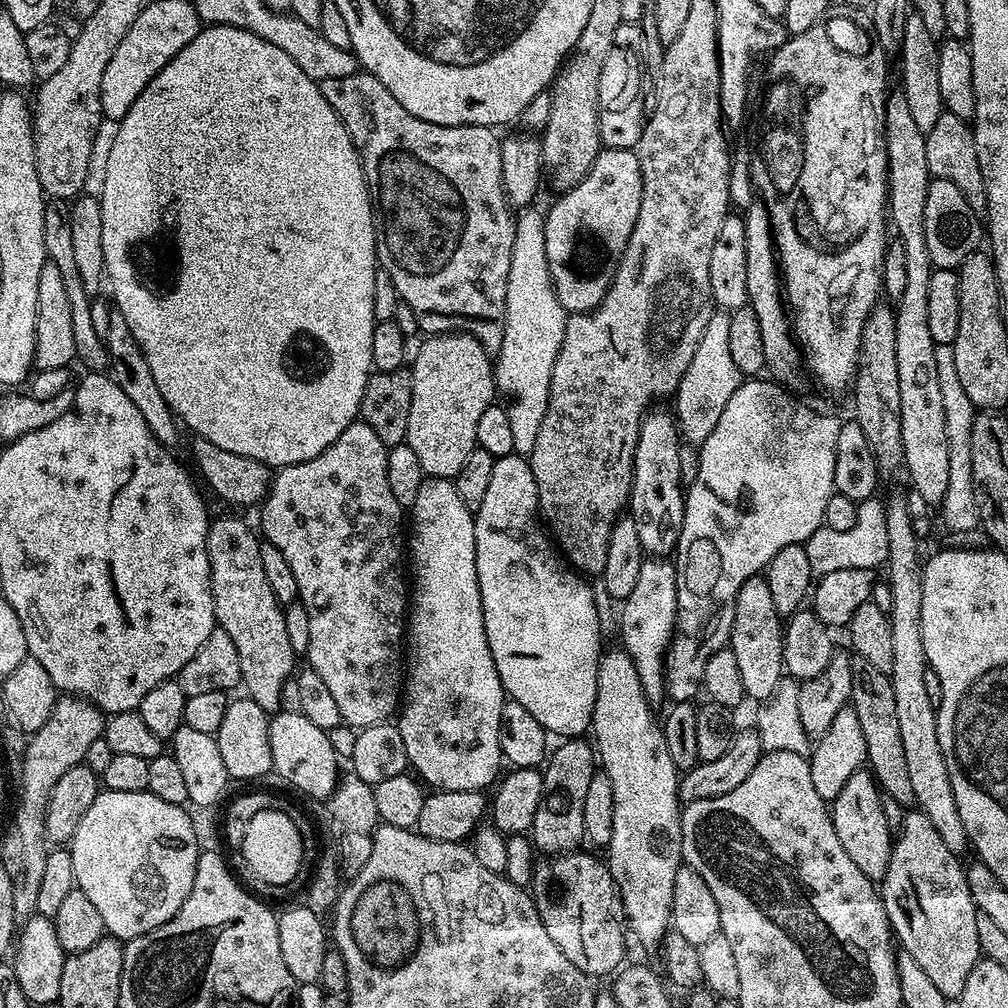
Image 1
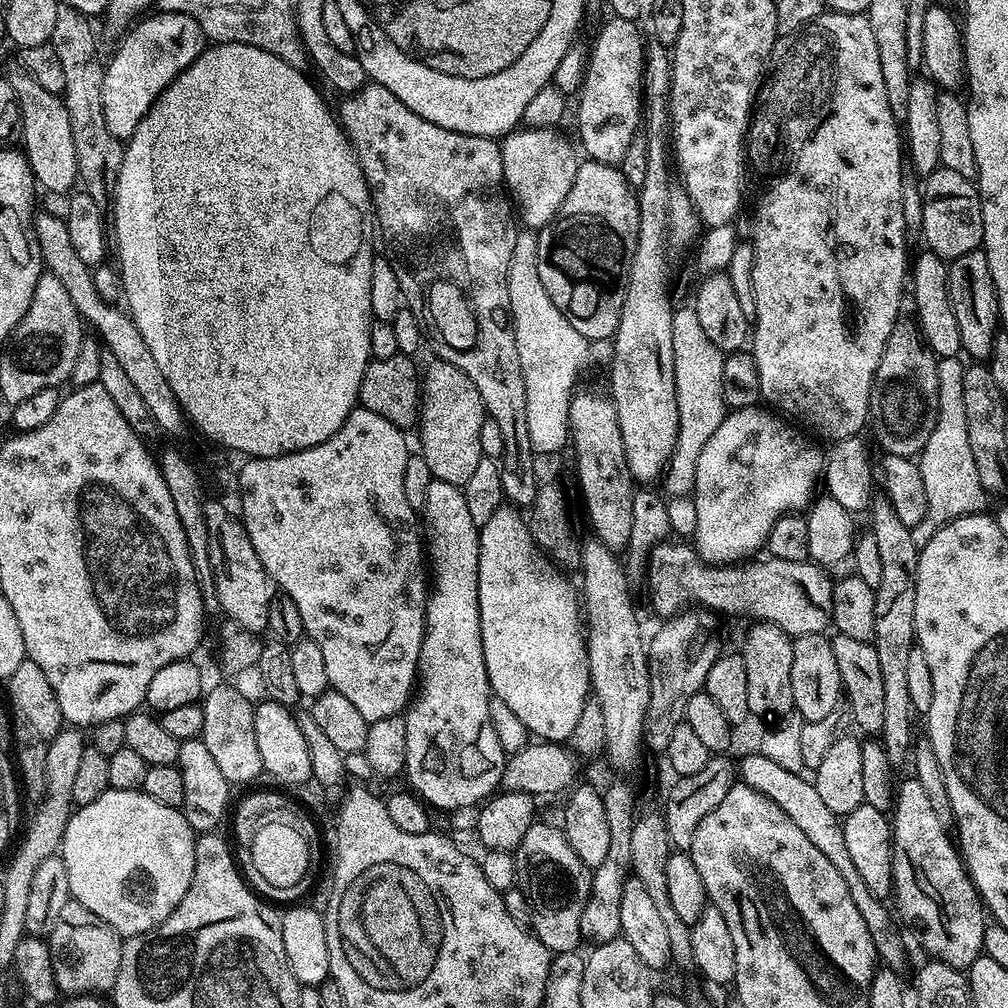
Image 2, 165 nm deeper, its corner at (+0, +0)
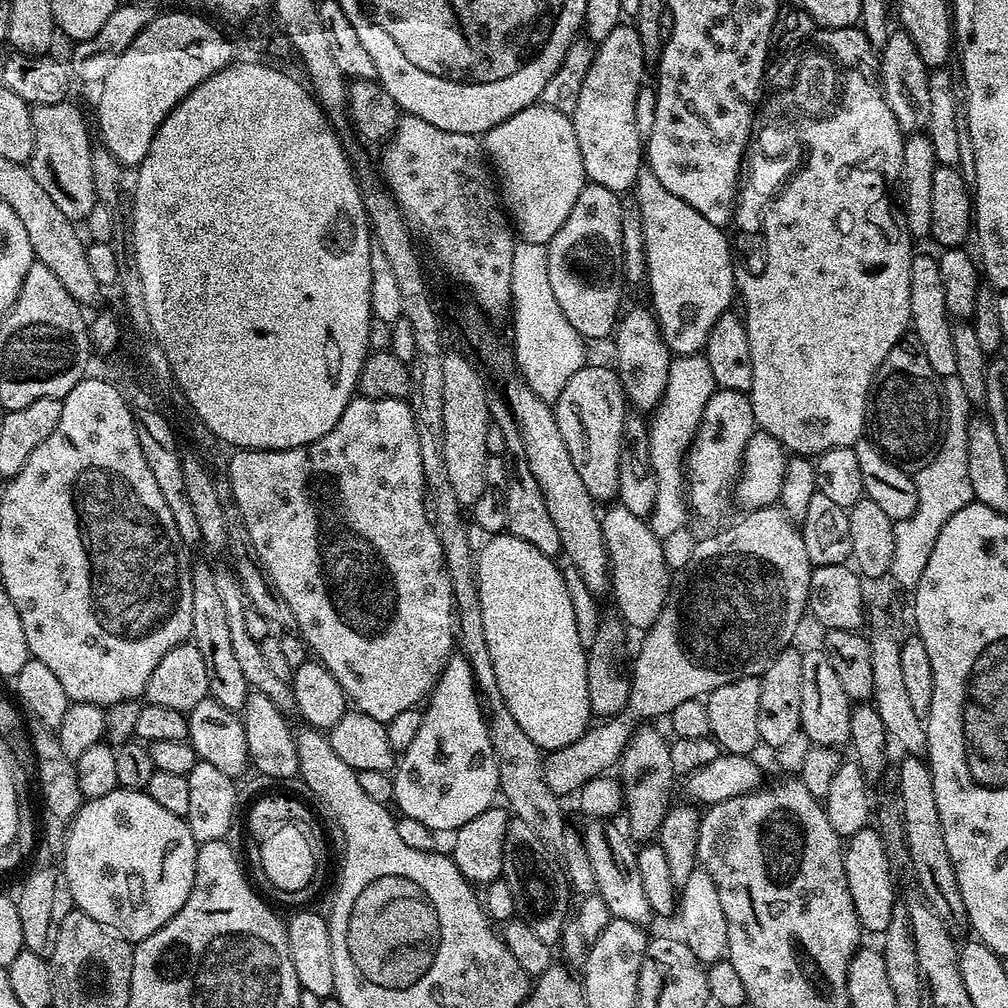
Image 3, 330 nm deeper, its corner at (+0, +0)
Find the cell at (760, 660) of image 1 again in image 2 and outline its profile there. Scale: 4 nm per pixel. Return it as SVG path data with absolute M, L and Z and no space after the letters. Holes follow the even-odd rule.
M756 622L744 636L742 655L746 662L746 698L748 710L760 720L776 722L780 717L793 711L790 690L790 669L794 663L793 637L778 626Z

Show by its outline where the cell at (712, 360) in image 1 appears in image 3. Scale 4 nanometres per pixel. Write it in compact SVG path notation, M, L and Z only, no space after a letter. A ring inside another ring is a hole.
M702 354L695 356L673 355L668 362L666 390L650 416L648 449L650 466L658 478L658 498L654 498L654 510L647 517L648 527L658 537L665 537L684 528L690 520L690 505L686 495L686 457L696 441L696 431L702 422L702 410L706 402L718 391L714 374Z

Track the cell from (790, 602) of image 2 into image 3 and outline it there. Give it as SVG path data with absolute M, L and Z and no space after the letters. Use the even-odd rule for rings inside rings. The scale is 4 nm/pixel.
M618 502L607 505L600 512L602 538L608 550L610 567L610 596L616 599L615 611L629 629L647 630L656 623L658 614L670 599L668 575L670 569L663 556L661 537L652 533L643 516L630 514L626 506Z

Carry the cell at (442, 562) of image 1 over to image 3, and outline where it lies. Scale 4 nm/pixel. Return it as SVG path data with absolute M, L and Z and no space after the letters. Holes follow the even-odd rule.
M453 654L448 657L442 674L432 687L427 704L428 709L424 708L422 712L418 734L409 748L402 752L395 765L392 798L395 807L400 807L400 816L409 816L417 822L422 822L422 826L426 826L431 832L452 834L466 822L470 822L470 818L478 818L482 810L493 807L495 800L492 799L495 796L497 798L500 792L498 762L488 733L489 721L478 695L475 676L462 655Z

